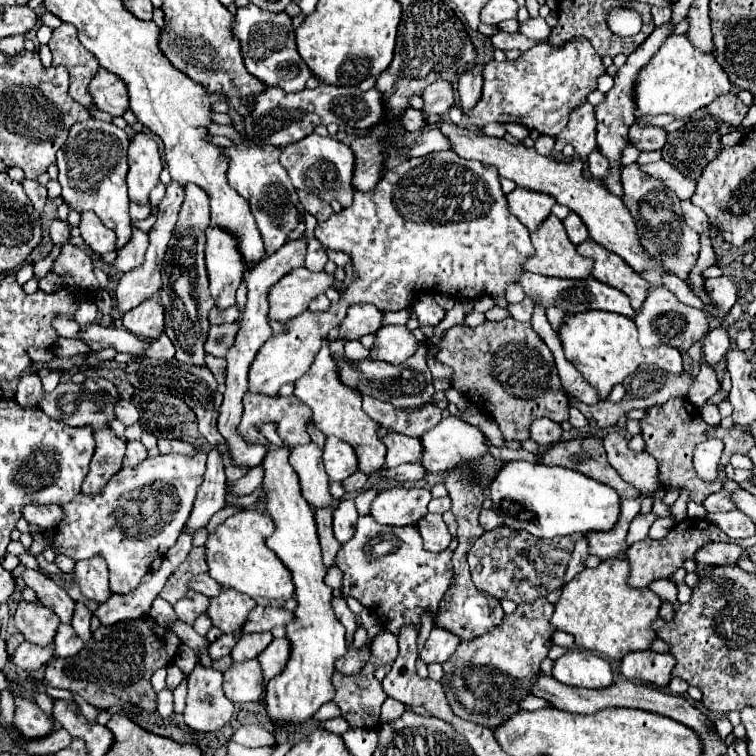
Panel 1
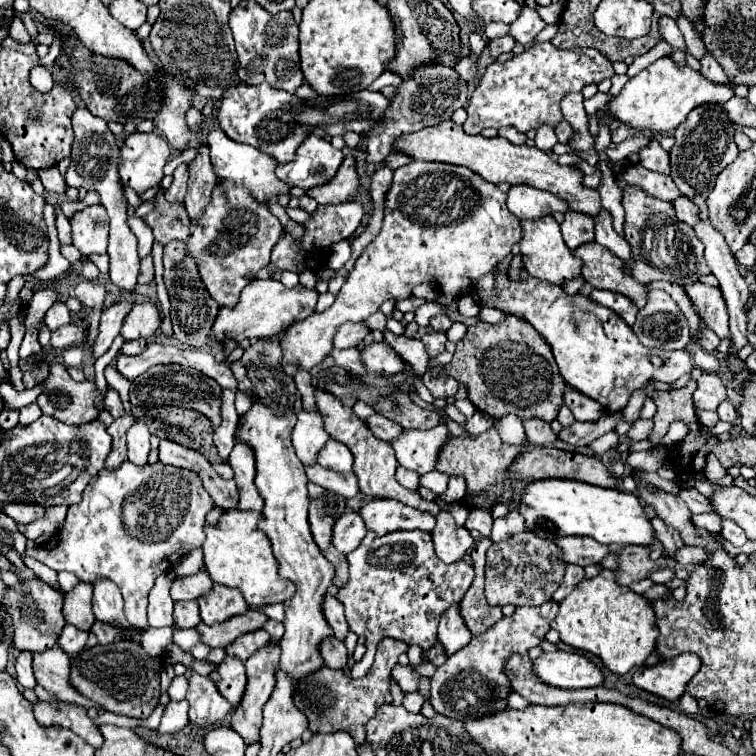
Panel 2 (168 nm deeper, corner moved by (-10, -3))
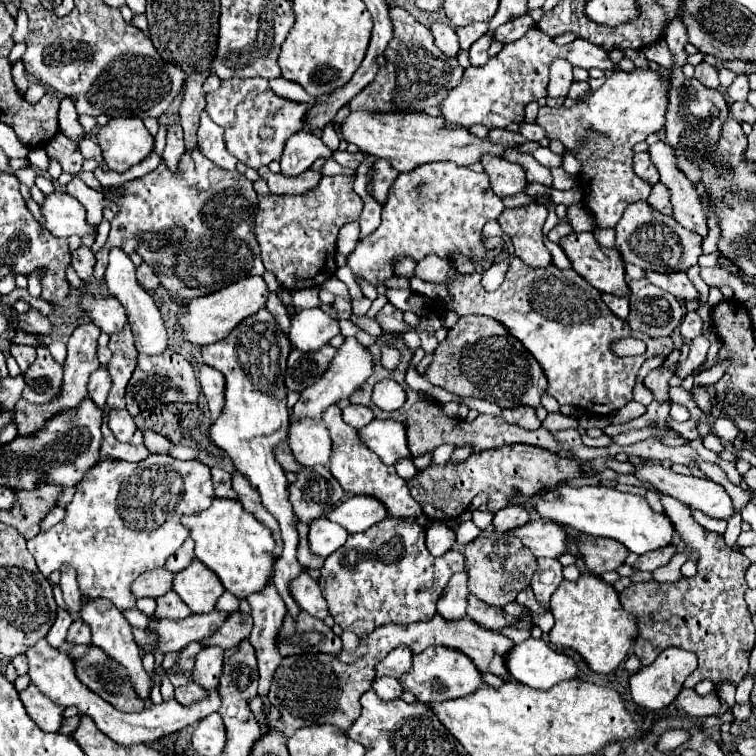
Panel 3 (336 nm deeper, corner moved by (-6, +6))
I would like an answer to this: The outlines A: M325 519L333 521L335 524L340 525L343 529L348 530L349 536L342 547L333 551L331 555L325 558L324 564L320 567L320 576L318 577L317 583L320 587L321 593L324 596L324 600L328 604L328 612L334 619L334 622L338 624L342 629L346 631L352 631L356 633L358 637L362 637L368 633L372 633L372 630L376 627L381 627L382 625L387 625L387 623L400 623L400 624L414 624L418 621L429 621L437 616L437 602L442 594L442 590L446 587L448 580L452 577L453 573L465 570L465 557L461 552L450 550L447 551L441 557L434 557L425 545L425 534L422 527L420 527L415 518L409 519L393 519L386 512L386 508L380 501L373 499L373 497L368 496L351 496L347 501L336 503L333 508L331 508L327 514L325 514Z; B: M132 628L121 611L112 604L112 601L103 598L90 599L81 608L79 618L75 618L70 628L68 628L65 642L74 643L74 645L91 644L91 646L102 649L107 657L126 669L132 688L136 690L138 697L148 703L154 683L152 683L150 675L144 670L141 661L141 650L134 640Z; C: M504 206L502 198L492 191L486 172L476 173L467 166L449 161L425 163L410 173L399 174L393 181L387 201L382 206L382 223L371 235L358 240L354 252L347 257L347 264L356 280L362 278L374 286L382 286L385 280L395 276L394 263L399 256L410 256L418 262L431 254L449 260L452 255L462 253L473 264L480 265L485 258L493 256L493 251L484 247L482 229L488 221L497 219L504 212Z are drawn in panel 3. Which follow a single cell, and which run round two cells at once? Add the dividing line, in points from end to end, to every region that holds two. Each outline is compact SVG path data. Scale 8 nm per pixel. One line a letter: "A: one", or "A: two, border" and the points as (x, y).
A: two, border (388, 516), (372, 524), (366, 530), (349, 534)
B: two, border (79, 618), (89, 628), (91, 643)
C: one

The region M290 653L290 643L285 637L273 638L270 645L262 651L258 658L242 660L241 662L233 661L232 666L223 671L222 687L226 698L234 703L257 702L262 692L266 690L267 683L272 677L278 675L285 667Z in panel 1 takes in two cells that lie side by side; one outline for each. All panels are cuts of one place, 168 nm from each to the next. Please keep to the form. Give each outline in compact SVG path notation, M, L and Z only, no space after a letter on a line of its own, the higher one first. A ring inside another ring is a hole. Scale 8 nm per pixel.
M285 637L273 638L270 645L258 655L259 668L262 671L263 690L267 688L267 683L272 677L278 675L285 667L290 653L290 643Z
M257 658L233 661L232 666L223 671L222 687L226 698L233 704L257 702L264 691Z

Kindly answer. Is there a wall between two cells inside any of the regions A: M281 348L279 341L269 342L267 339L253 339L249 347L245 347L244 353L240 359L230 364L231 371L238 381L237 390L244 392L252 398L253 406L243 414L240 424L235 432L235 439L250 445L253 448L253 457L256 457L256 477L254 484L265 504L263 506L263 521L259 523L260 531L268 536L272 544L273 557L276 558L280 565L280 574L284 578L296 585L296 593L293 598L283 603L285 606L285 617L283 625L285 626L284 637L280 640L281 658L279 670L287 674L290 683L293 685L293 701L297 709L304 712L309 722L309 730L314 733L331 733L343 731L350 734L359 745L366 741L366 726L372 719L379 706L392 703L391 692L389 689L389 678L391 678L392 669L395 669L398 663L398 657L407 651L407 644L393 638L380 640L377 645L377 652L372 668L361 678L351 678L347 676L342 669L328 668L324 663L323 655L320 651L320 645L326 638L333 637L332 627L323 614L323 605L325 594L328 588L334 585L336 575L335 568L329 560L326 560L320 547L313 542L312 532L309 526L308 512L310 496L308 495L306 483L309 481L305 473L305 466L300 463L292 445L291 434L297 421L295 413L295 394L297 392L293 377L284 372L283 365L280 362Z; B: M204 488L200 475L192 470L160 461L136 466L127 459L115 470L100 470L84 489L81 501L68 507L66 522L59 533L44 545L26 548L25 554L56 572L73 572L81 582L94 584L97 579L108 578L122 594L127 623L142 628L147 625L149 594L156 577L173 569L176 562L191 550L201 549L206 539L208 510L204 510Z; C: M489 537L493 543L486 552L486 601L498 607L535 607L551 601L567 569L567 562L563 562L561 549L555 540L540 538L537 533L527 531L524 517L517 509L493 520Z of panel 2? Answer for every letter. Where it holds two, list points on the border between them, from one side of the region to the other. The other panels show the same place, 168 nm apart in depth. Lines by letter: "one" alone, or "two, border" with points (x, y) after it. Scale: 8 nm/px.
A: two, border (324, 664), (320, 669), (310, 673), (293, 687)
B: one
C: two, border (526, 531), (514, 533), (506, 539), (493, 542)

